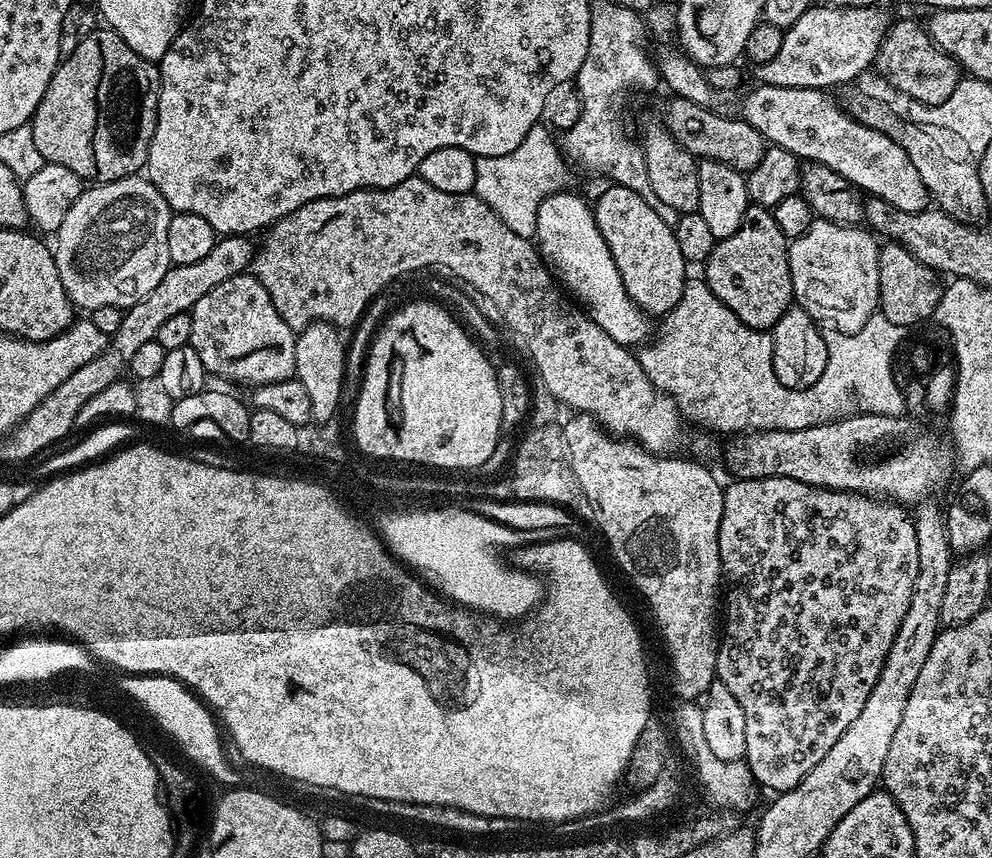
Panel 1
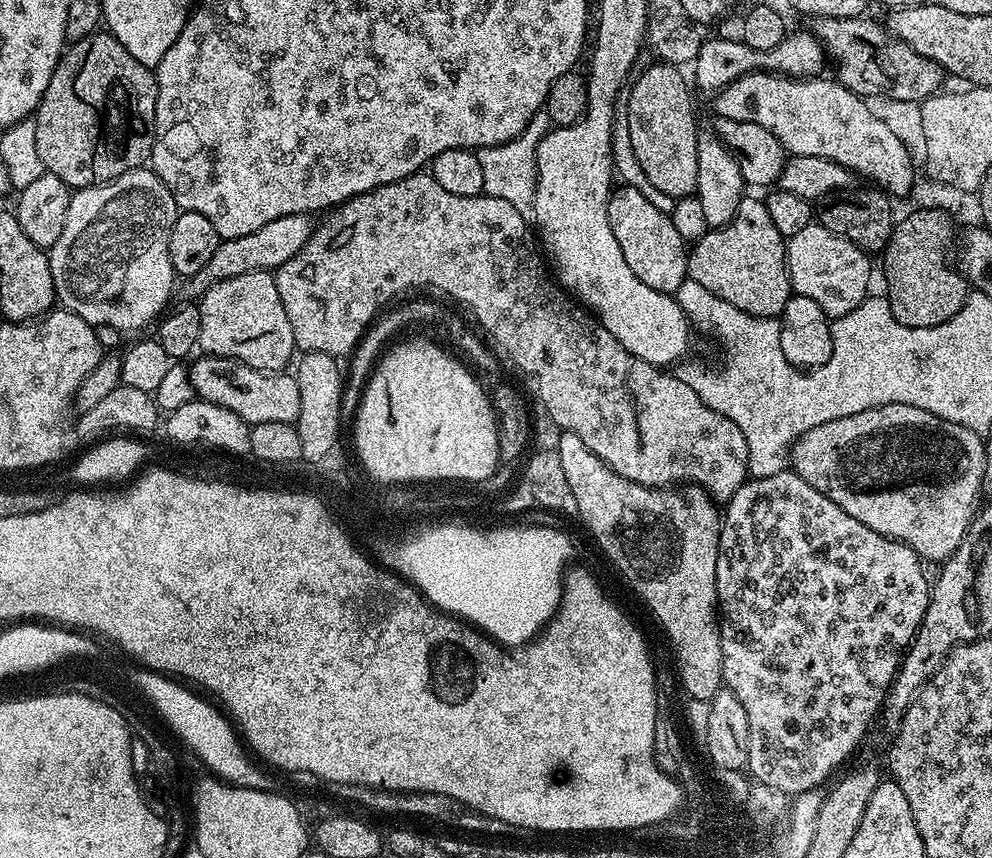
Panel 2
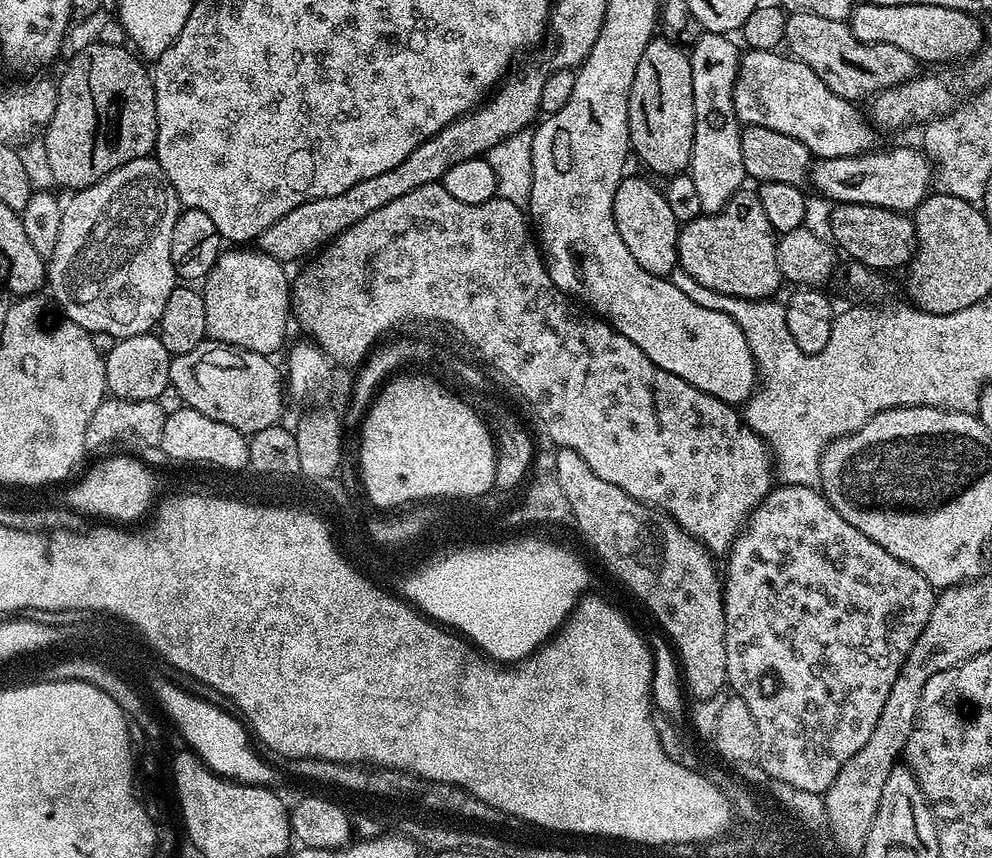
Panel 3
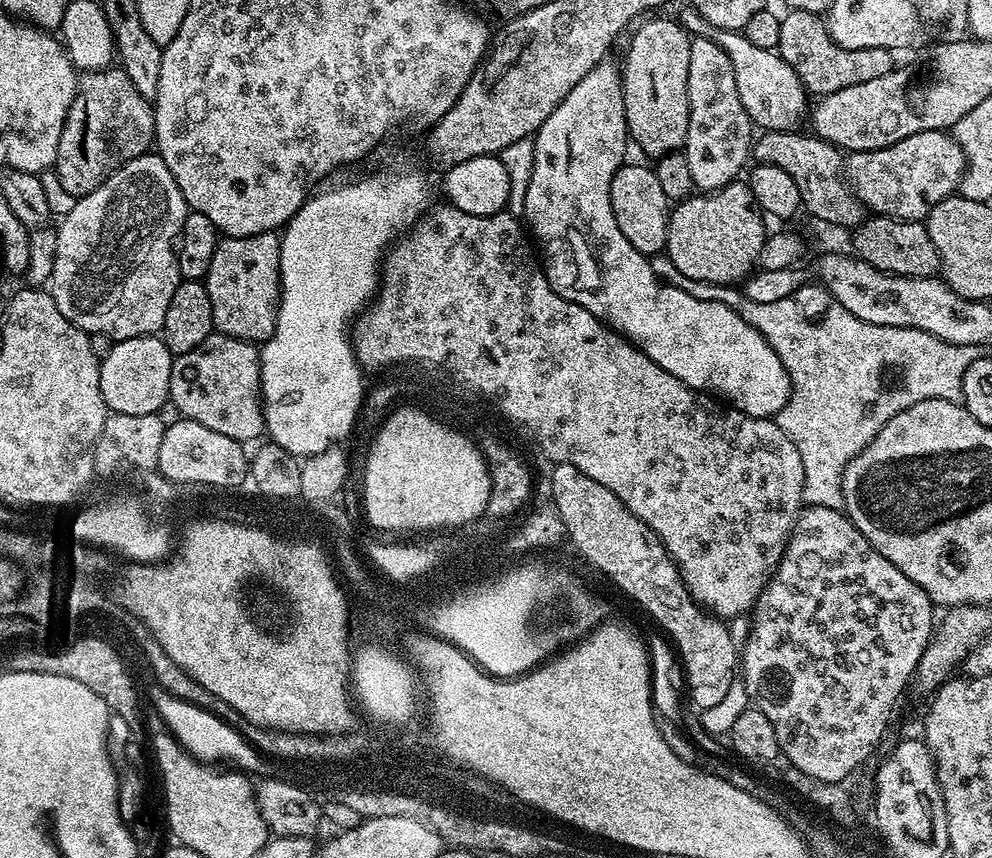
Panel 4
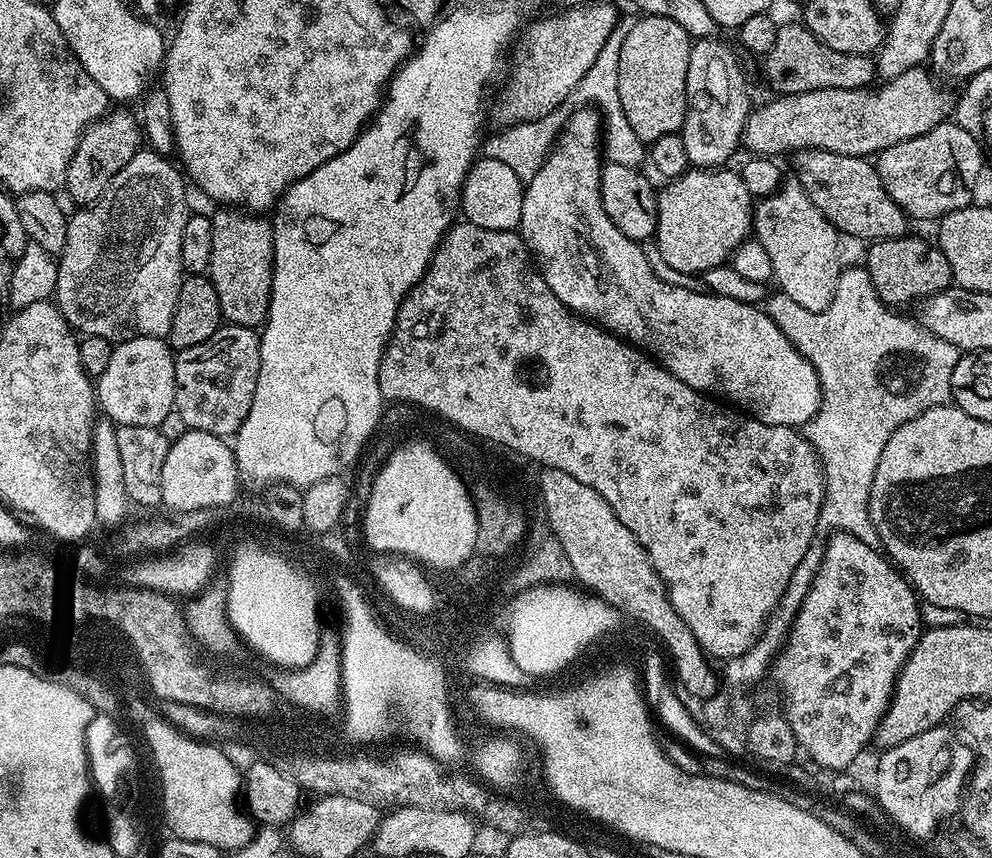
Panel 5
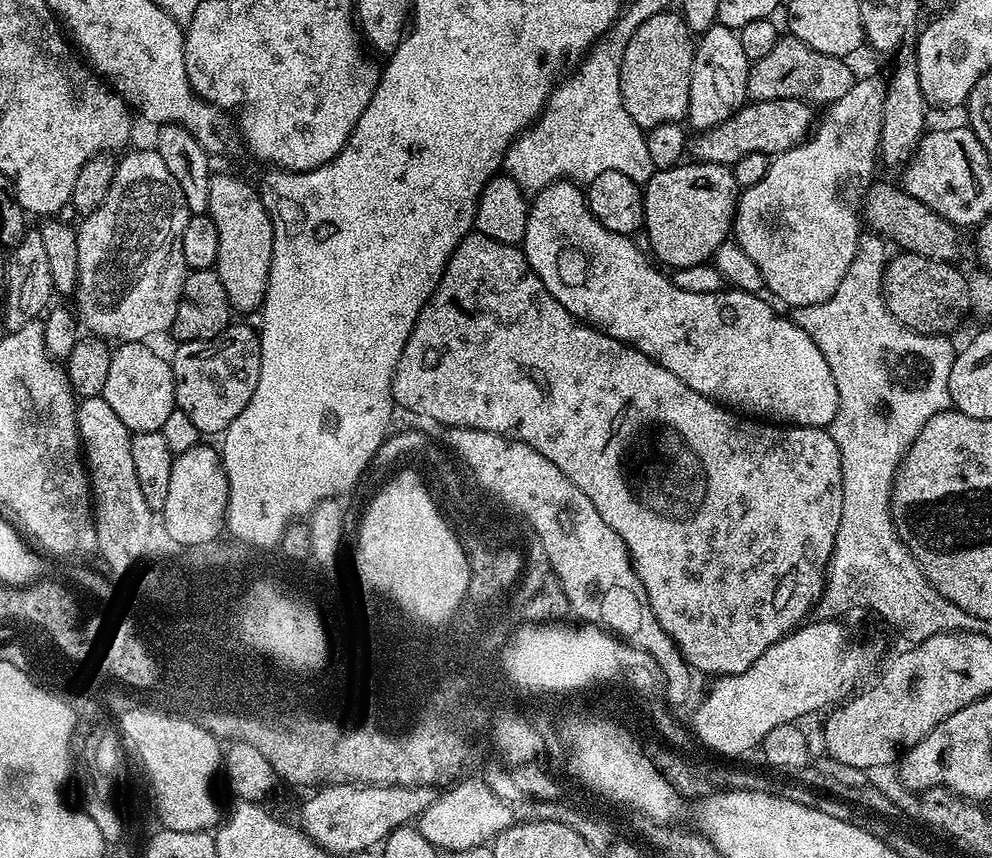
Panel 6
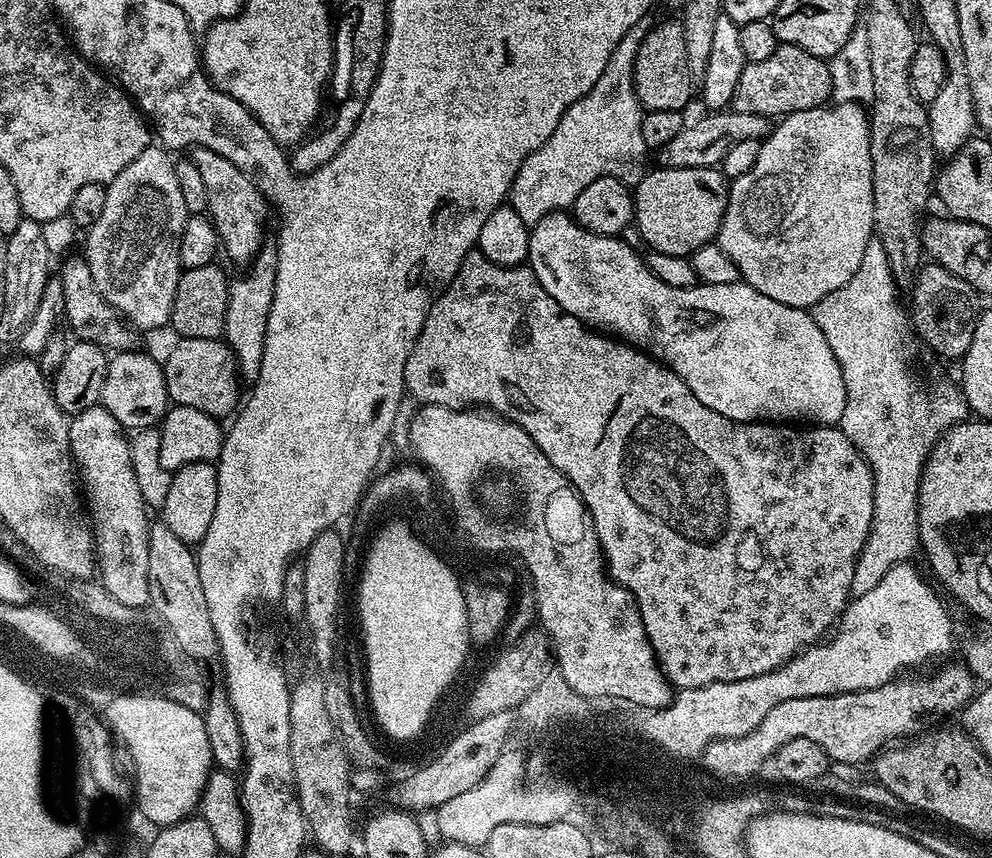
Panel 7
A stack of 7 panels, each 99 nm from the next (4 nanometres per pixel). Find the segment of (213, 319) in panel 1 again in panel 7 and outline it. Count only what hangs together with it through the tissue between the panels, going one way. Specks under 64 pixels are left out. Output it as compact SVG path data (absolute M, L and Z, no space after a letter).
M192 148L190 158L194 166L198 166L198 174L202 174L202 182L206 186L208 199L207 215L212 217L212 224L218 230L218 238L223 255L229 256L239 266L252 263L256 253L260 251L264 240L264 196L254 186L254 182L230 158L222 158L222 154L214 154L214 150Z

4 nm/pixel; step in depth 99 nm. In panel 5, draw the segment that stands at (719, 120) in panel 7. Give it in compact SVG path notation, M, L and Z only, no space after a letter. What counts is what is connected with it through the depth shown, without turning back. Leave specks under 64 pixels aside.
M927 67L910 68L892 80L883 81L879 86L881 88L873 87L871 90L810 90L789 96L777 95L772 98L776 100L762 105L761 108L753 107L749 111L748 121L744 123L743 147L748 147L749 153L769 158L780 158L783 152L791 153L801 148L821 148L834 154L868 158L873 154L885 152L898 142L906 142L910 138L926 134L953 115L954 96L943 88L945 85Z

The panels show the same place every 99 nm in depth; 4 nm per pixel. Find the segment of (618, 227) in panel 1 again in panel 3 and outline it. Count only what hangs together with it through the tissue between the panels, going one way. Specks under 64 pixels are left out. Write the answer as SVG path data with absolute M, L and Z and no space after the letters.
M625 175L624 181L614 194L614 226L626 242L626 250L634 254L634 262L655 276L671 277L678 268L678 238L681 225L677 224L670 202L666 202L663 191L655 188L640 176Z

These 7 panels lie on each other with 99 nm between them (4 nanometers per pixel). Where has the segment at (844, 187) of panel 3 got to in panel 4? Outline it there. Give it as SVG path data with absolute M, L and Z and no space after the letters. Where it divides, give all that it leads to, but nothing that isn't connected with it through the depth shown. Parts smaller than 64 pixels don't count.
M947 131L919 132L910 134L910 138L902 138L902 142L894 142L894 146L847 153L844 162L844 179L859 200L873 213L893 216L896 220L923 221L930 214L930 210L938 206L938 202L942 202L959 189L965 167L962 146L958 146L956 139Z

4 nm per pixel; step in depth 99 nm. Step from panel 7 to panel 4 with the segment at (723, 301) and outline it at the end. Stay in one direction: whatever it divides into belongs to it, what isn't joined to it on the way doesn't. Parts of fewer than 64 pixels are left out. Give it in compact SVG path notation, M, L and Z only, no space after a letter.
M605 62L594 66L594 70L590 70L590 74L586 74L586 78L582 78L582 82L578 82L578 86L574 86L574 90L570 90L570 94L566 94L564 101L556 107L554 114L550 114L550 118L546 118L546 122L542 122L542 126L536 131L534 137L534 166L530 174L530 186L526 190L524 199L523 219L534 240L534 235L536 235L535 243L537 245L540 243L544 247L545 257L543 256L542 267L548 276L550 286L562 298L582 306L582 310L590 310L590 314L594 314L594 318L598 318L601 324L606 324L615 332L620 333L633 346L640 349L641 352L645 352L651 360L658 362L658 366L662 366L662 370L674 374L674 378L678 378L686 386L705 394L711 394L713 397L727 402L731 407L737 408L739 412L745 412L748 416L754 418L776 417L782 410L782 406L786 406L786 402L792 397L792 383L786 366L782 366L780 352L768 345L769 337L758 334L758 330L754 330L754 326L750 326L750 322L743 320L737 312L730 310L730 306L726 306L722 302L710 302L701 298L695 291L687 292L676 288L673 284L664 283L659 276L654 274L651 259L638 250L634 250L634 246L630 246L630 242L626 242L626 234L622 234L622 230L618 230L618 222L615 220L614 210L610 206L610 182L614 178L614 174L618 174L618 170L625 164L627 156L624 155L627 154L628 148L630 149L630 137L624 109L622 72L617 65L615 68L611 62Z

